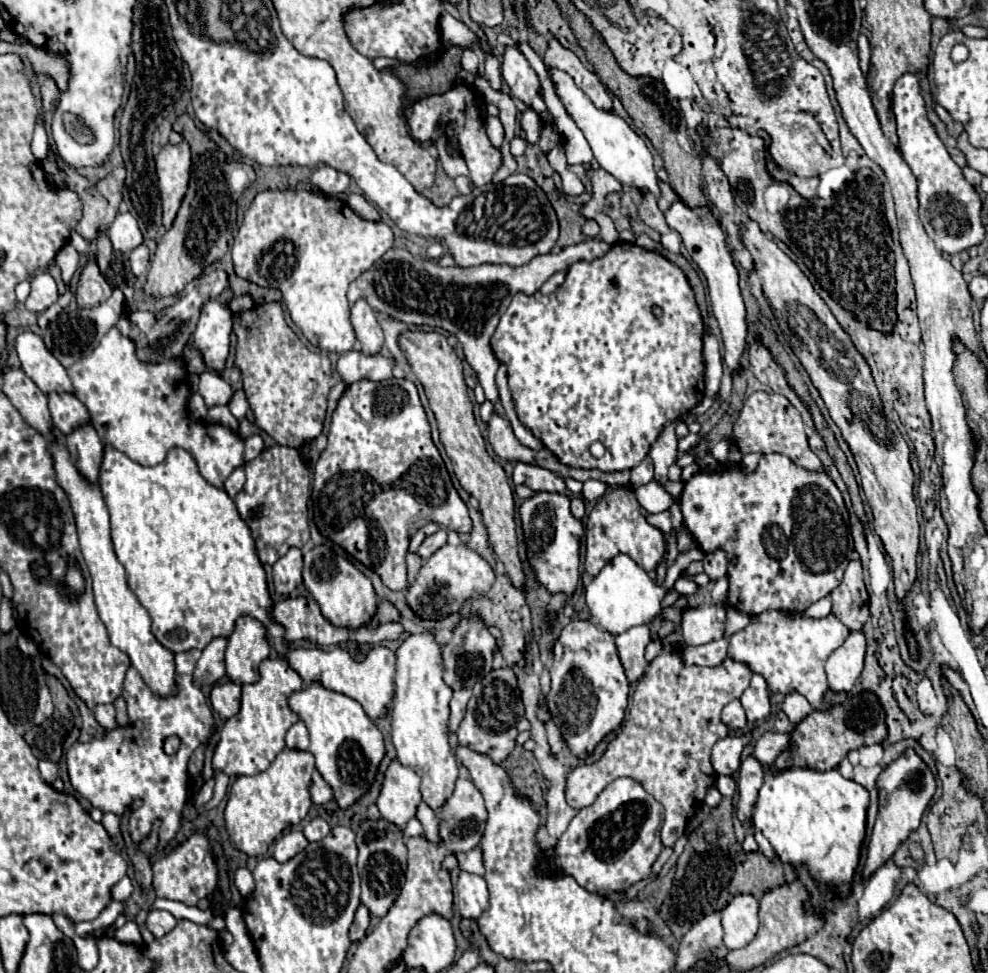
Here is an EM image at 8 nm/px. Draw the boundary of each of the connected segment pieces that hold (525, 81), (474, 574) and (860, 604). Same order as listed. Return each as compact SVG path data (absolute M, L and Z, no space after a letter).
M505 47L503 53L503 63L501 63L501 75L503 81L509 85L511 95L521 99L527 105L533 105L533 109L537 111L537 115L543 121L551 121L553 117L549 115L545 103L539 99L537 91L539 91L539 77L537 73L531 69L529 61L525 59L525 55L517 49L517 47Z
M447 543L437 553L433 553L431 559L423 563L417 581L409 587L407 603L413 607L417 615L439 619L443 615L459 611L465 599L481 597L485 591L491 589L493 581L495 581L495 573L491 565L477 551L469 549L467 545L453 547Z
M849 563L845 577L831 593L833 615L849 629L861 629L869 617L867 591L861 575L861 563Z

